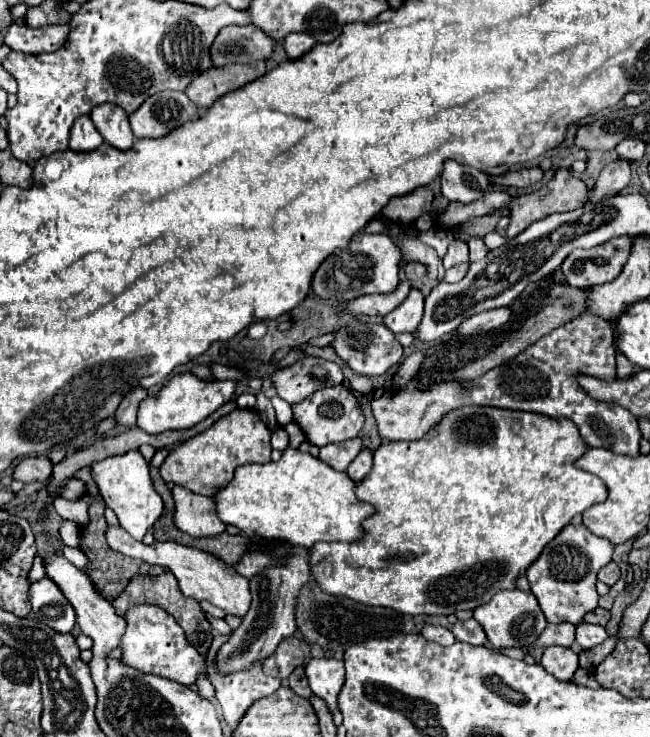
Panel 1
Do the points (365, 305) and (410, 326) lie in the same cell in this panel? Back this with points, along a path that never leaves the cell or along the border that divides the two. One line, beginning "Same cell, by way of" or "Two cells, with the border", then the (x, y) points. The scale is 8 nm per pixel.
Two cells, with the border (383, 317), (387, 315), (387, 313), (394, 311), (395, 307), (398, 307), (407, 298), (407, 295), (409, 294), (409, 291), (412, 288)

